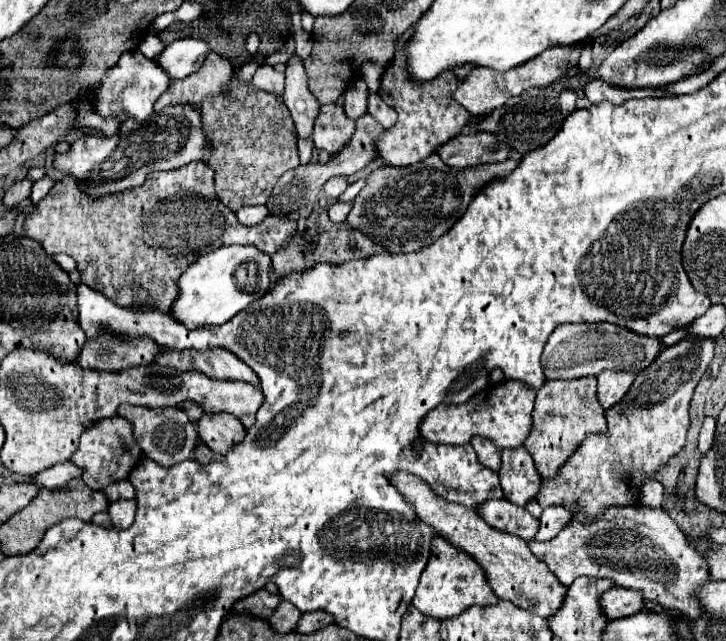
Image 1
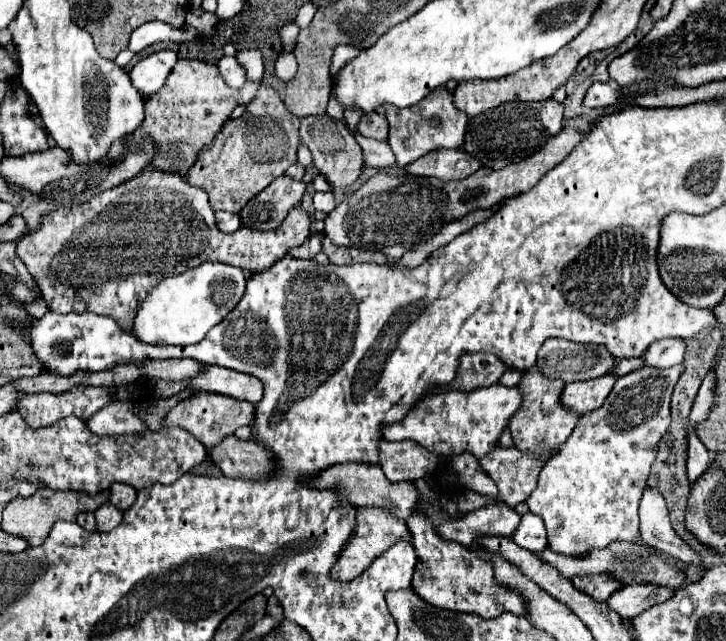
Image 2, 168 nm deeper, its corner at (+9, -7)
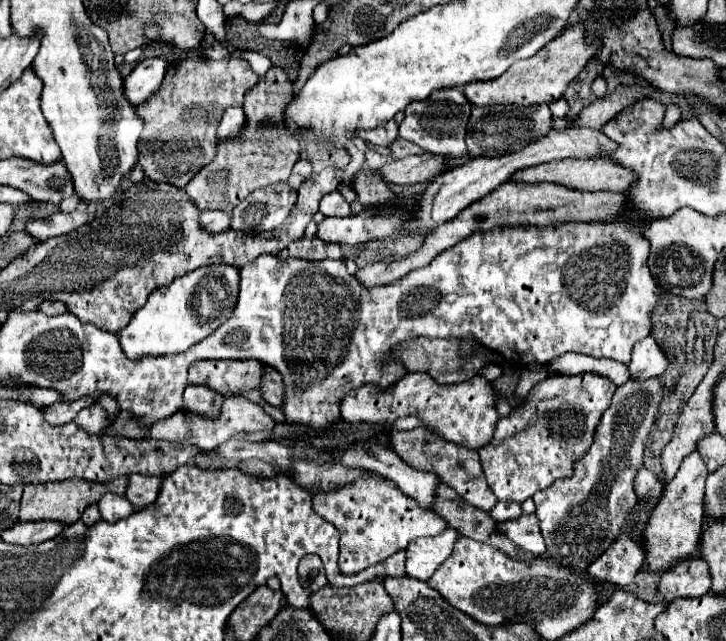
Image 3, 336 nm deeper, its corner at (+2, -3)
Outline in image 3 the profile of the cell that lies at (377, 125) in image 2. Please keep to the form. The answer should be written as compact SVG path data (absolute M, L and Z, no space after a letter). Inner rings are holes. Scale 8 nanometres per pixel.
M388 121L382 129L374 129L374 133L356 133L356 135L368 143L388 147L392 145L394 139L398 139L398 125L394 121Z

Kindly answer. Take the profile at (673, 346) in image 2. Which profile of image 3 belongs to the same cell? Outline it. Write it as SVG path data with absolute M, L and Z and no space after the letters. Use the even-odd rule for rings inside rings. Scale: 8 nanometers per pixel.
M652 335L638 341L632 349L632 359L628 363L630 379L634 381L646 381L650 377L656 377L662 373L670 363L670 357L658 349L658 343Z

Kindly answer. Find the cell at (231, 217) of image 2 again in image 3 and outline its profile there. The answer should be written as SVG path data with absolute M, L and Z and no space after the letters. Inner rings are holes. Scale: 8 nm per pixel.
M202 211L198 225L208 233L224 233L230 225L230 215L222 211Z

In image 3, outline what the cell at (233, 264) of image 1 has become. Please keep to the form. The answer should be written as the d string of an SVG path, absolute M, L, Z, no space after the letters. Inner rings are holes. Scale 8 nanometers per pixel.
M210 265L194 269L172 285L154 291L146 305L140 307L130 323L118 333L120 347L130 361L140 361L142 357L162 357L184 353L192 345L208 337L216 327L220 327L234 311L238 299L238 269L234 265Z

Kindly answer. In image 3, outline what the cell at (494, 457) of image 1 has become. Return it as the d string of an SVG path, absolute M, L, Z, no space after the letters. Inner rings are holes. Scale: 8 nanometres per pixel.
M422 427L412 429L412 431L398 431L398 429L388 431L388 445L410 467L420 469L420 471L434 471L442 483L452 487L472 507L482 509L482 511L490 511L496 505L498 499L494 497L494 493L486 485L486 477L480 467L478 451L466 449L464 445L458 445L458 443L444 441L442 437L430 433Z

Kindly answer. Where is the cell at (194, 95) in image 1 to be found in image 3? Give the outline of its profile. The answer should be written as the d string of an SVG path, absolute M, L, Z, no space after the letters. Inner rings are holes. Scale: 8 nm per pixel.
M186 57L172 61L158 93L136 107L138 117L144 121L138 153L146 177L184 189L188 181L214 159L218 145L216 129L222 109L242 105L246 89L254 85L254 81L258 81L258 75L240 57L226 57L222 61Z

